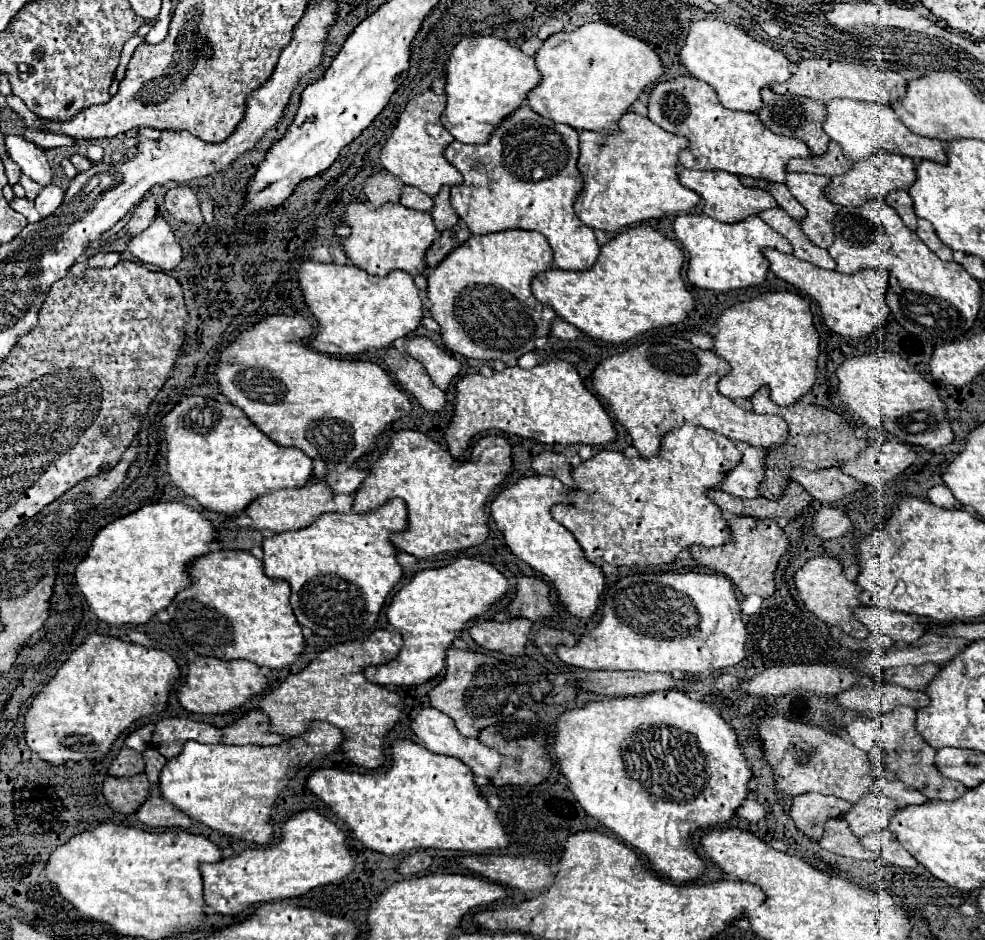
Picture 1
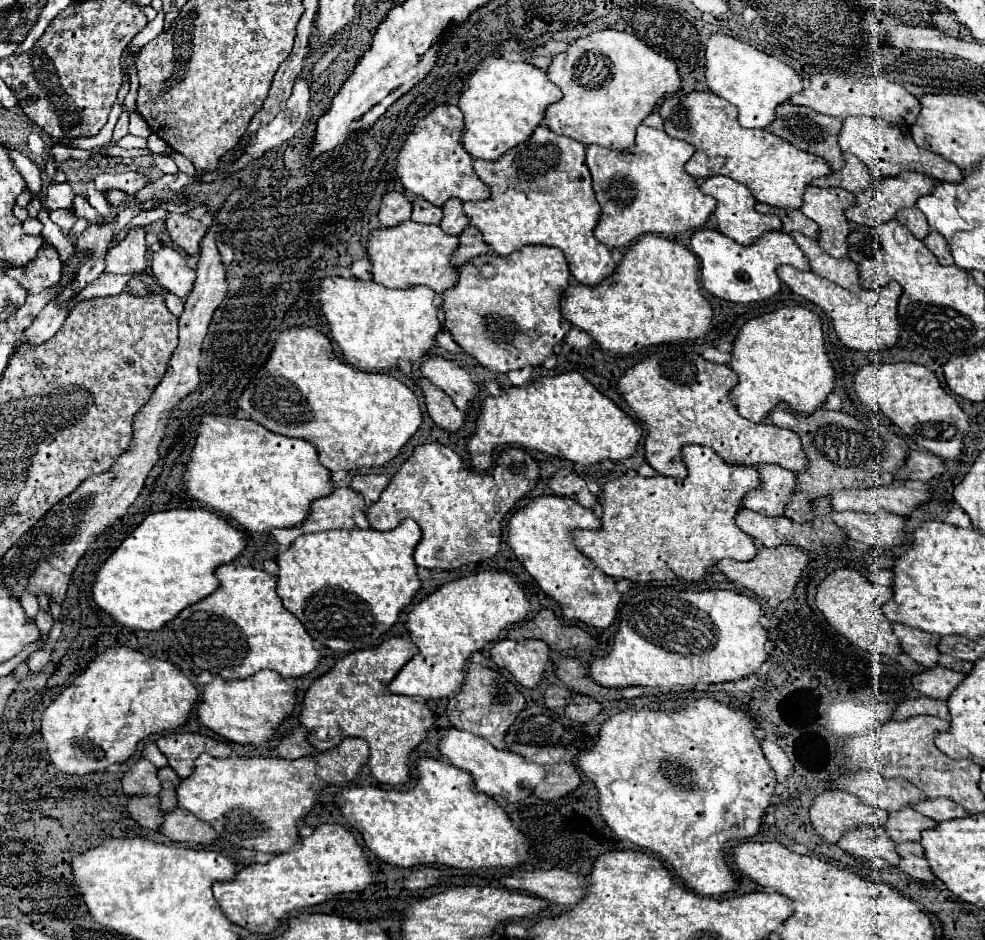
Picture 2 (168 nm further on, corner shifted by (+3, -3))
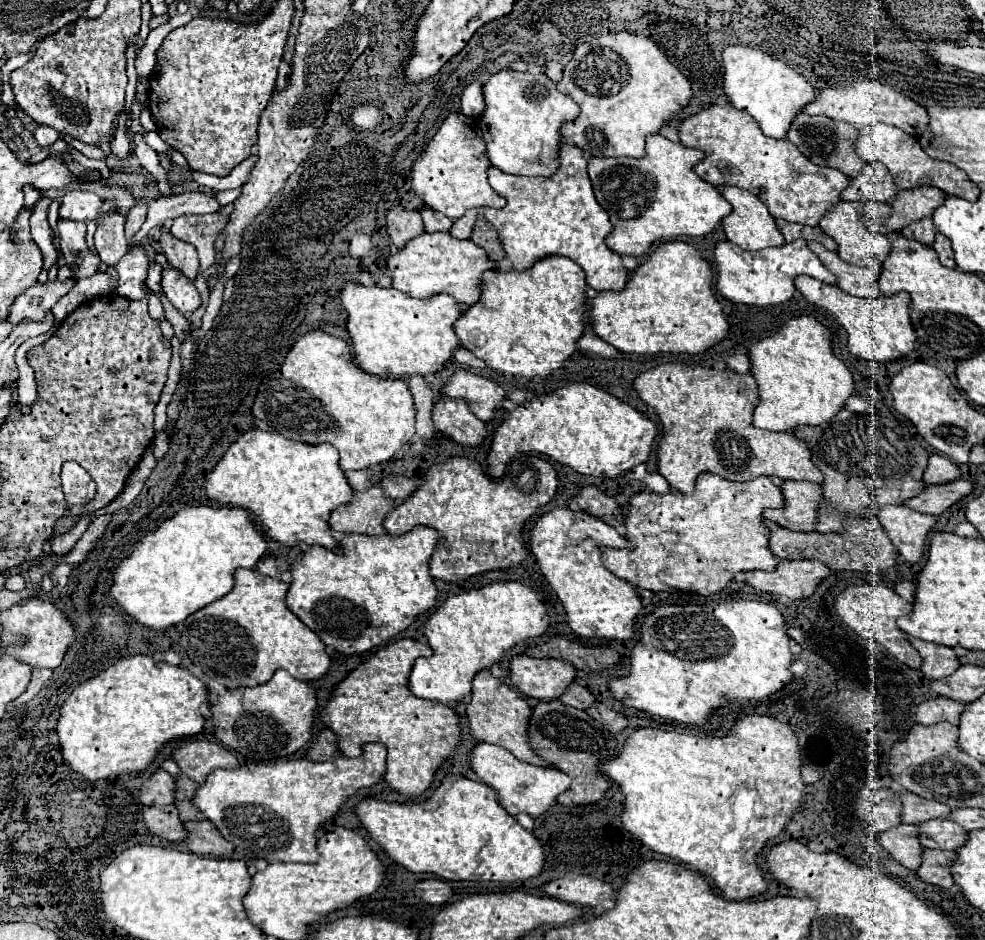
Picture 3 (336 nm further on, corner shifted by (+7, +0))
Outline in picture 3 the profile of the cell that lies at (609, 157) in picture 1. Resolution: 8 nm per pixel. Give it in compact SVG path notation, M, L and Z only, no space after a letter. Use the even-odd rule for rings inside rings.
M651 134L647 136L643 158L589 158L589 178L595 198L611 216L613 224L613 230L607 234L605 244L617 254L641 256L649 250L651 244L655 244L655 240L671 240L675 236L703 236L711 232L715 224L719 224L731 212L731 204L715 186L701 180L693 172L693 164L699 162L703 156L705 154L701 150L671 142L661 134Z

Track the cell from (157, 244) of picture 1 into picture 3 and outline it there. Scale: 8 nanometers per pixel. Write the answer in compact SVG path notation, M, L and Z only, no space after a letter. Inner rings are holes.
M169 266L163 270L163 282L161 282L167 298L171 304L183 314L189 316L201 306L201 296L195 286L195 280L189 280L181 270Z

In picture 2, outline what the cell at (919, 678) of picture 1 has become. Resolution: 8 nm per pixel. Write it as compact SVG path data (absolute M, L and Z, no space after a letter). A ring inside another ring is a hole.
M935 667L931 671L923 671L913 677L913 687L927 697L937 697L937 699L949 699L949 695L959 687L961 679L965 679L963 673L951 671L947 667Z

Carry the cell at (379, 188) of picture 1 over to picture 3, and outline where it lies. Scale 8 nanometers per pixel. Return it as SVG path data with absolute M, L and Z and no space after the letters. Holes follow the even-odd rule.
M395 206L385 216L385 230L395 246L405 246L407 240L423 232L423 220L417 210L405 210Z

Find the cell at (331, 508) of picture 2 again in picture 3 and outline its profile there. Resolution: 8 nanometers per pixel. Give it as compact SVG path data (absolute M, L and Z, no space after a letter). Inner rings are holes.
M373 484L365 492L353 492L351 502L341 504L331 512L331 532L357 532L367 534L369 526L379 526L393 502L383 494L381 486Z

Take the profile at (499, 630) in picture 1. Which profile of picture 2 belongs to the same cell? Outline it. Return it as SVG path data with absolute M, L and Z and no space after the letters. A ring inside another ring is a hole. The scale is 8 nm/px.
M501 639L491 647L491 659L507 669L517 683L527 689L535 689L543 681L543 673L547 671L549 661L549 647L543 641L511 641Z

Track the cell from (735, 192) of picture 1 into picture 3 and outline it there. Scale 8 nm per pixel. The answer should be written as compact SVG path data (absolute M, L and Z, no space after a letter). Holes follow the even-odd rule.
M719 186L723 198L733 206L731 214L723 218L723 230L725 230L725 236L727 240L731 240L733 244L741 246L743 250L763 250L765 246L781 246L785 240L783 240L783 234L779 232L777 224L775 224L775 218L769 214L769 210L765 208L765 204L751 192L743 190L743 188L737 188L737 186Z

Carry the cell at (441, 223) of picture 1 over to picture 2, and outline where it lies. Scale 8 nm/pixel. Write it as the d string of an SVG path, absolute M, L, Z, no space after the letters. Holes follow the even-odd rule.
M449 199L443 207L441 227L451 235L461 235L467 225L469 225L469 217L463 211L463 203L459 199Z

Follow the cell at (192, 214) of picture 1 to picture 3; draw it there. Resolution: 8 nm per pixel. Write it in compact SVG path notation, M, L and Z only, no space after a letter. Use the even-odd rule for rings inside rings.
M163 230L161 234L161 248L167 256L167 262L175 268L179 268L181 272L185 272L185 276L195 278L197 270L199 270L199 258L197 258L197 250L193 244L175 238L169 230Z

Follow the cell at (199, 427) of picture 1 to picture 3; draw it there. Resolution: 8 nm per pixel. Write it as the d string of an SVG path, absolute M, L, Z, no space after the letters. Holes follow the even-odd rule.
M251 428L241 432L209 470L205 494L213 502L249 510L263 534L287 546L303 540L307 544L337 548L327 520L331 510L349 502L353 494L337 460L337 450L331 444L293 442L279 432Z

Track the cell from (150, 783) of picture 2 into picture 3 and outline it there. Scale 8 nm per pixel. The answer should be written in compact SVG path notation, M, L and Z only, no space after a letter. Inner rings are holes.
M157 770L153 772L139 790L139 802L141 804L157 804L157 806L165 806L173 802L173 790L175 790L175 778L171 774L167 774L165 770Z

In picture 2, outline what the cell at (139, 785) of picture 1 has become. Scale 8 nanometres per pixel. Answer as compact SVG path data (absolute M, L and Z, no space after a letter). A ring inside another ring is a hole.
M131 797L127 809L141 827L161 829L165 813L159 807L159 797Z

